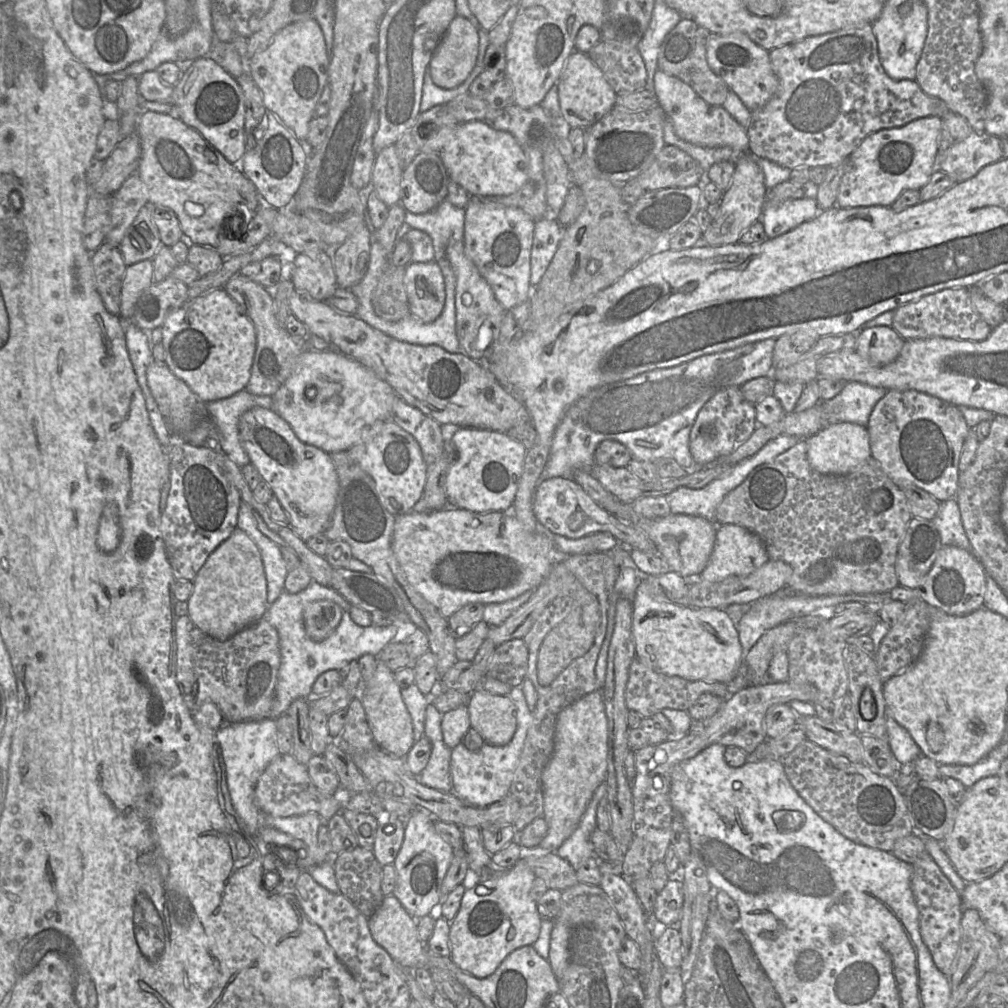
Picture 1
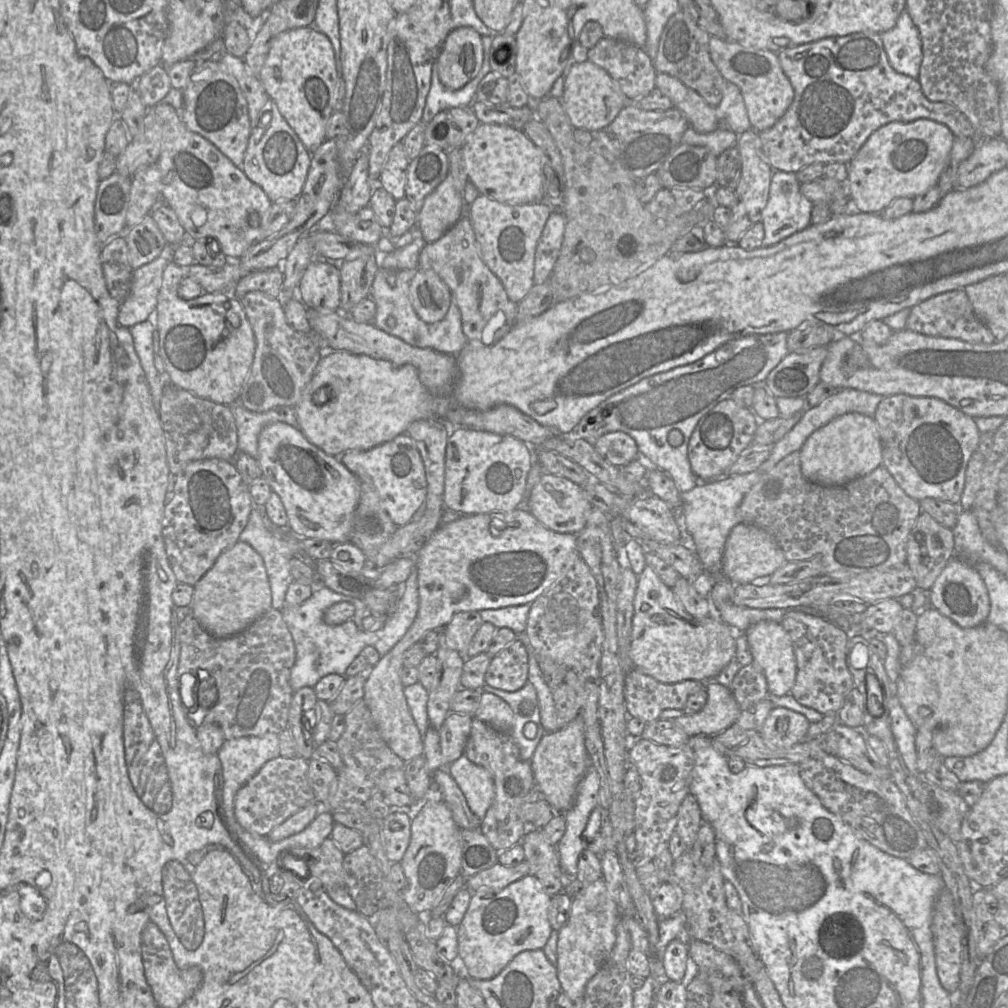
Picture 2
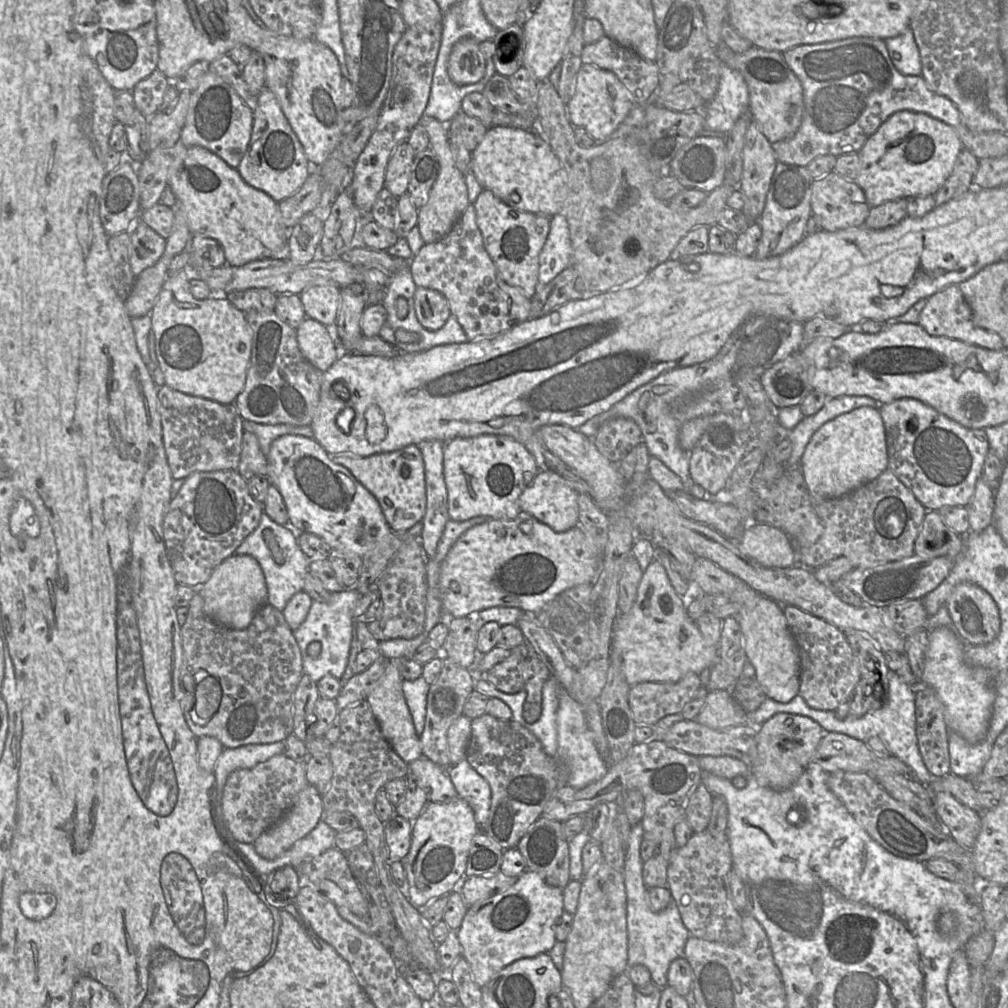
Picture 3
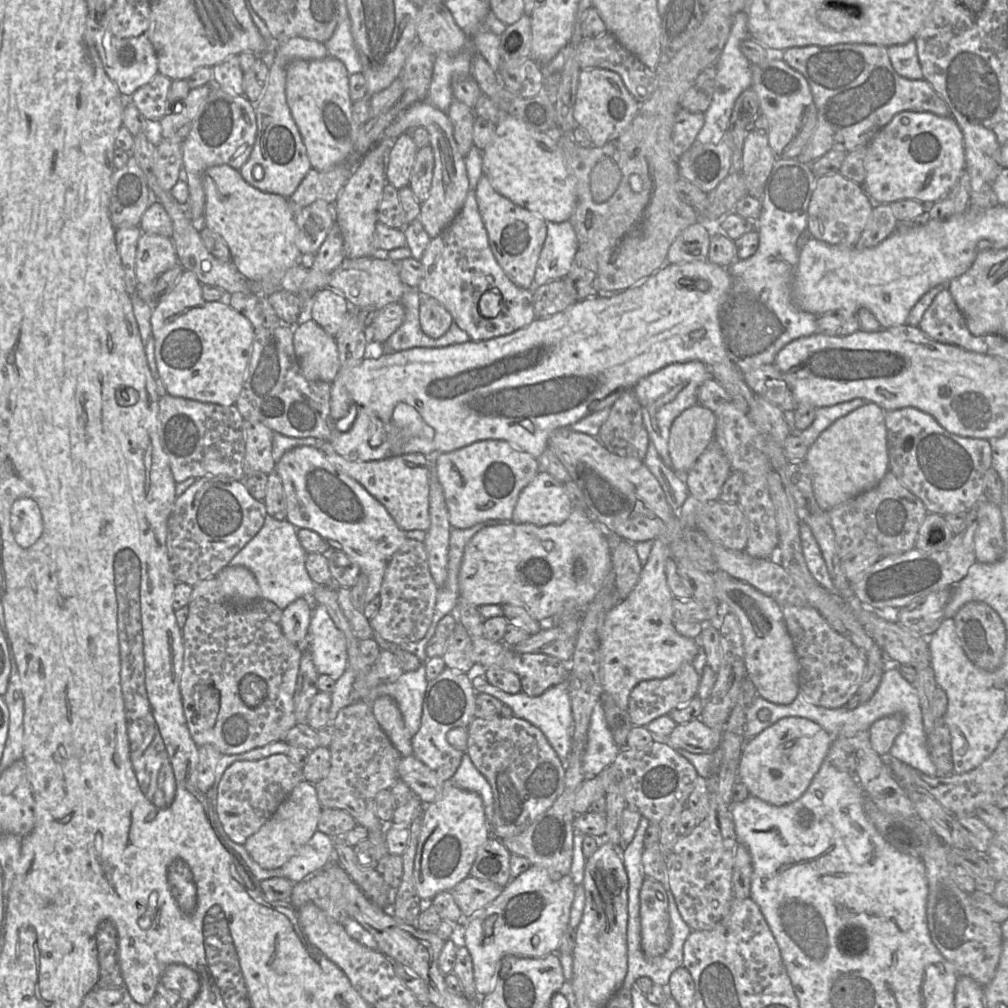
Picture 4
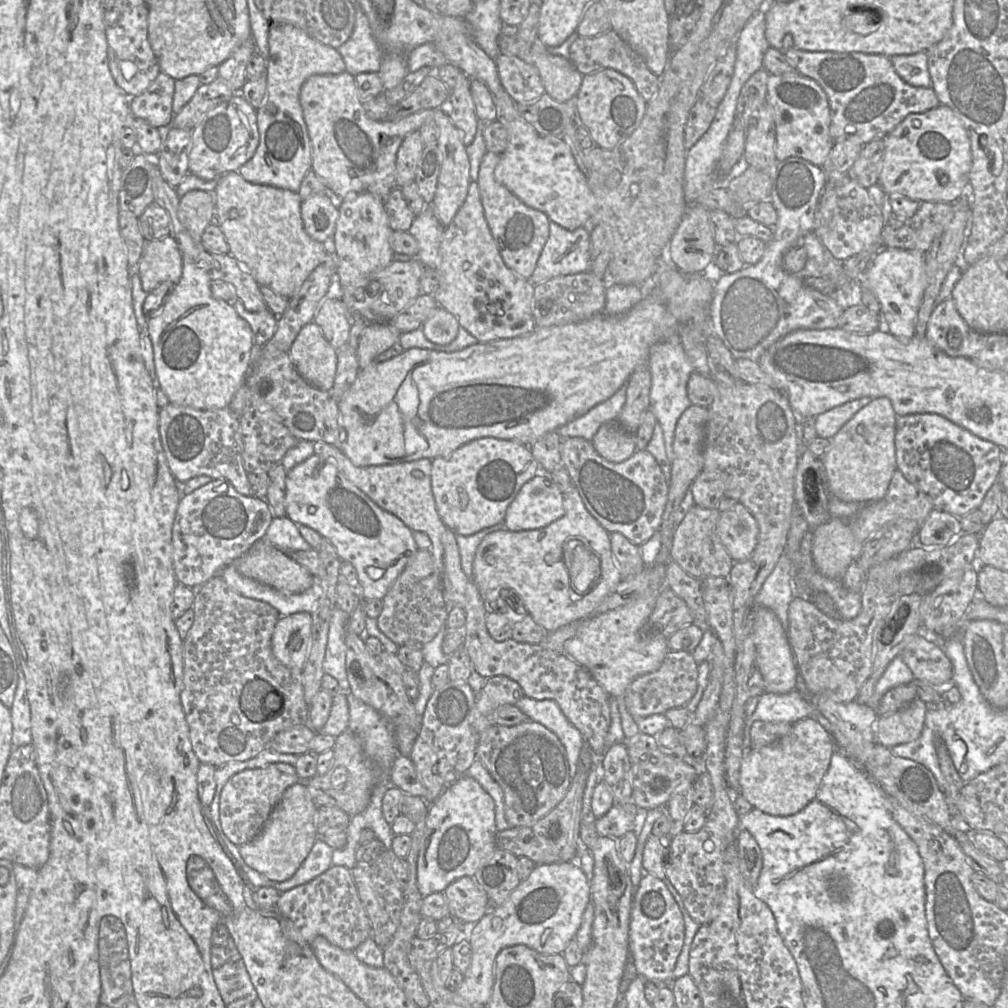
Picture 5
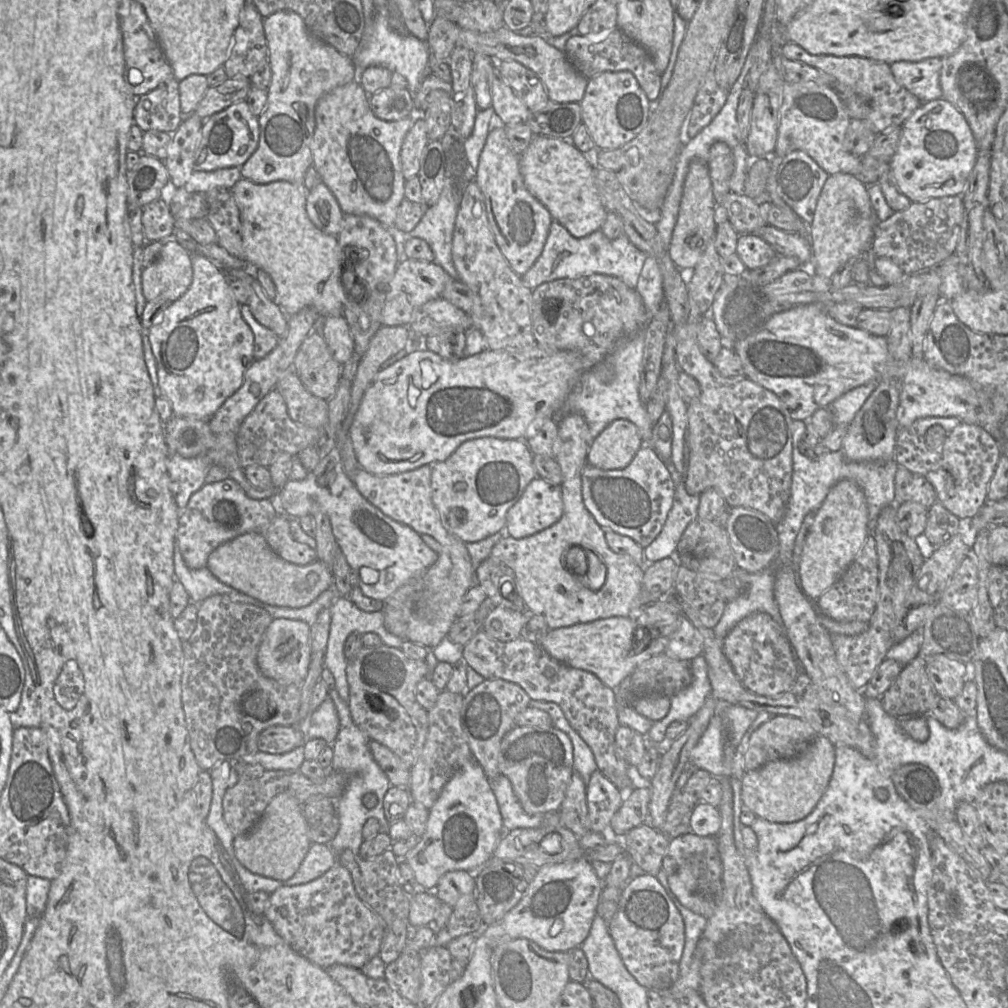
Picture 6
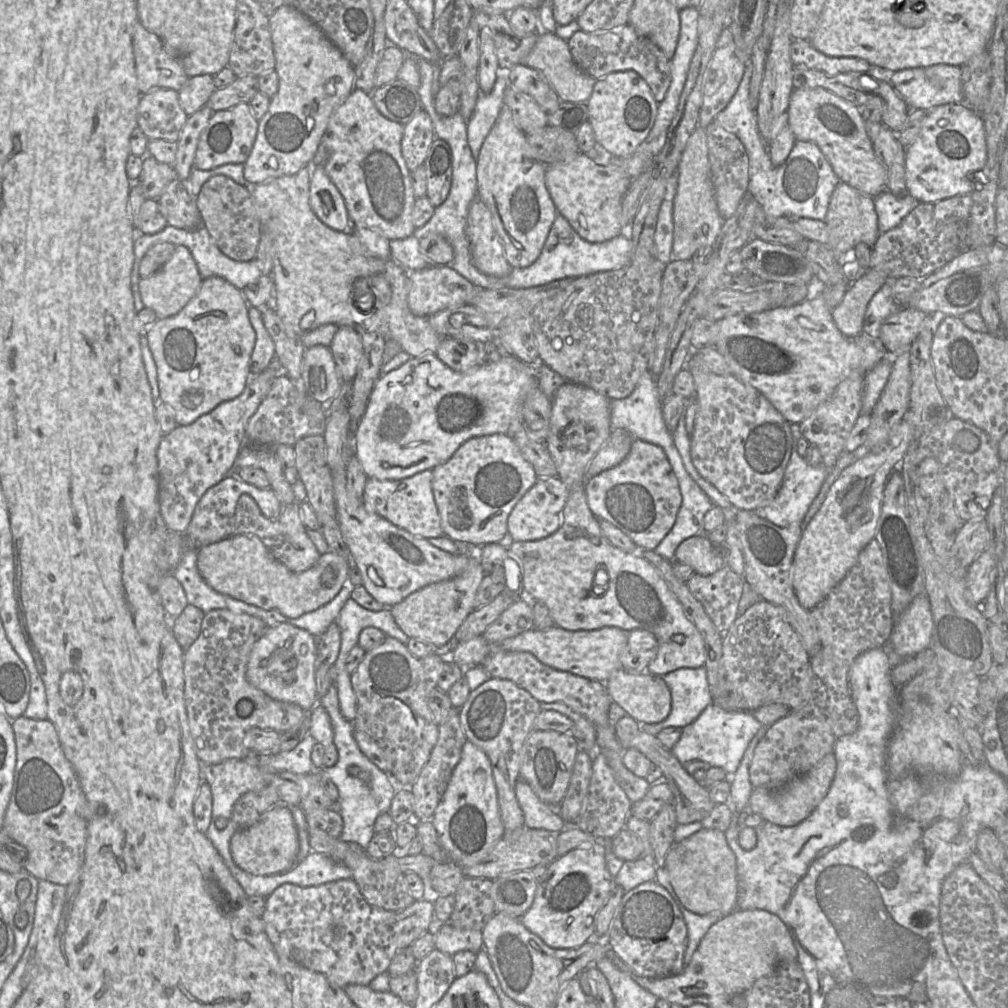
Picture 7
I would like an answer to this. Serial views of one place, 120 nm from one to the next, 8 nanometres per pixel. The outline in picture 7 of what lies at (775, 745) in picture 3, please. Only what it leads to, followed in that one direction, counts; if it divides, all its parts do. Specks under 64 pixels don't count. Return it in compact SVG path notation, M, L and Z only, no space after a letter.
M831 752L808 772L795 777L781 789L753 788L747 810L759 814L764 821L772 822L778 826L795 826L806 819L825 797L833 780L835 770L836 759L833 752Z

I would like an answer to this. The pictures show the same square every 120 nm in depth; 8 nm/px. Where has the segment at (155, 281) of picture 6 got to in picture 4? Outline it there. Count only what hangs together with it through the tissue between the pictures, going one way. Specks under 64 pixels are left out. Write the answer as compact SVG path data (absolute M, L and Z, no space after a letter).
M141 234L136 251L135 270L137 282L148 284L178 264L178 257L171 237Z

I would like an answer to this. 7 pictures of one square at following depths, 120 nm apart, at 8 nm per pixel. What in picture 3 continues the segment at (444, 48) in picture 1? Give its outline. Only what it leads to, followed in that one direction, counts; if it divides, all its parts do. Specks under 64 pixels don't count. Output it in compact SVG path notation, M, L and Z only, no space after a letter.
M465 37L454 44L447 66L453 83L459 86L477 83L484 77L485 71L486 61L477 41Z

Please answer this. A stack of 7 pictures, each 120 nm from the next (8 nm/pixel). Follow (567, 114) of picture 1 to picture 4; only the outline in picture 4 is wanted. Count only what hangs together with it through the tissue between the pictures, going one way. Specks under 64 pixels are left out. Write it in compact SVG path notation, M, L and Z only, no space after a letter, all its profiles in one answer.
M583 69L579 73L573 116L576 124L586 131L592 146L602 147L618 138L632 122L640 103L631 95L621 77L607 69Z

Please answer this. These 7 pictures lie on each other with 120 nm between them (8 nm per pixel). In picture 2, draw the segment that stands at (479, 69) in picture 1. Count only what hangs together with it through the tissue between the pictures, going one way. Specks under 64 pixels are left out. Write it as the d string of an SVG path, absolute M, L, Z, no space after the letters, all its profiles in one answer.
M484 54L483 64L477 76L463 88L449 90L440 82L437 61L435 61L432 66L431 84L423 109L422 122L429 123L442 110L470 106L475 100L478 84L489 72L491 72L489 58Z

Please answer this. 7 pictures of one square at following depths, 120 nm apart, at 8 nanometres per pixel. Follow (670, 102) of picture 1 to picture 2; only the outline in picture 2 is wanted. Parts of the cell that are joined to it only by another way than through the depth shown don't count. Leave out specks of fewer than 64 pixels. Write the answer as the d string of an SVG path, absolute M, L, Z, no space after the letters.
M657 73L655 84L656 88L672 101L674 107L683 113L690 127L698 133L713 132L722 126L716 108L677 78L666 73Z

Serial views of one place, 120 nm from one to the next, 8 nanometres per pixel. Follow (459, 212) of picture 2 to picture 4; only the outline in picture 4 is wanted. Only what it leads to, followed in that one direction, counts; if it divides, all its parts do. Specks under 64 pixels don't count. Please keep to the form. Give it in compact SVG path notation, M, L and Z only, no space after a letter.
M426 101L416 102L407 108L383 132L381 139L396 141L400 135L404 133L411 134L411 131L417 127L423 127L428 131L429 146L434 154L434 169L430 191L426 201L421 204L418 216L418 220L420 220L424 230L432 239L437 237L461 210L469 191L469 180L465 166L465 157L458 149L453 135L453 126L447 112L439 110Z

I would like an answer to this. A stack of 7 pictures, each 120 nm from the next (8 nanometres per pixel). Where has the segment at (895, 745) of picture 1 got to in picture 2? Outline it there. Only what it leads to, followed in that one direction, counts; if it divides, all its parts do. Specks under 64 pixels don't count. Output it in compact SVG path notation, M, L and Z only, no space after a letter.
M897 696L890 700L891 731L901 756L913 775L922 778L917 769L916 732L917 729L905 713Z

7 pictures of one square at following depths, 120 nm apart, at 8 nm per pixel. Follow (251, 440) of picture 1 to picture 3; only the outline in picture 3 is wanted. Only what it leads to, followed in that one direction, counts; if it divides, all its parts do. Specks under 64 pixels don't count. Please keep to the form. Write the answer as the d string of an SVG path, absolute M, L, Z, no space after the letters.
M283 435L275 439L267 455L267 477L282 495L287 508L288 526L315 534L332 549L354 553L360 557L372 550L392 529L388 525L377 499L345 467L334 463L314 439Z

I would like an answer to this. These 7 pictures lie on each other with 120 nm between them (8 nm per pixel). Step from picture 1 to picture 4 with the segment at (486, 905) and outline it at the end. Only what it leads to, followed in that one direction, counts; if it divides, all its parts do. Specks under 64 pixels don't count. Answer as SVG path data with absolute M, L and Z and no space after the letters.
M531 865L519 876L512 878L494 901L465 921L463 930L457 936L460 943L466 946L471 955L475 988L480 997L492 991L493 975L498 963L505 956L540 958L551 953L558 953L561 938L569 926L575 889L576 884L569 874L553 881L546 868Z

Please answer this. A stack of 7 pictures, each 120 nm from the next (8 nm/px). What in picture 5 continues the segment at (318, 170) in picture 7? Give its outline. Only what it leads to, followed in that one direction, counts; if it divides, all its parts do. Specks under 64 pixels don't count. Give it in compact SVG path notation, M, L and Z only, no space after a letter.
M329 193L302 200L301 218L306 233L315 241L329 244L339 216L338 202Z

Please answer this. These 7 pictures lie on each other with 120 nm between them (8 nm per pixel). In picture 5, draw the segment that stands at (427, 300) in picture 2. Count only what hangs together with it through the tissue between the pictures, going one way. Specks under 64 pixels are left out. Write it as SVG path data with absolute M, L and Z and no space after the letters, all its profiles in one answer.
M438 305L424 322L422 330L432 343L448 345L456 338L459 327L456 317Z

